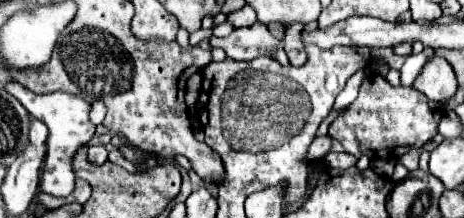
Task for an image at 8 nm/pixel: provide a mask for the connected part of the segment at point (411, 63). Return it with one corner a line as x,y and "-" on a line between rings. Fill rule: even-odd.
425,48
421,54
411,54
407,56
403,68
401,68
401,84
407,86
407,84
413,84
415,78
421,74
421,70
425,68
425,64
435,56
435,50
433,48

